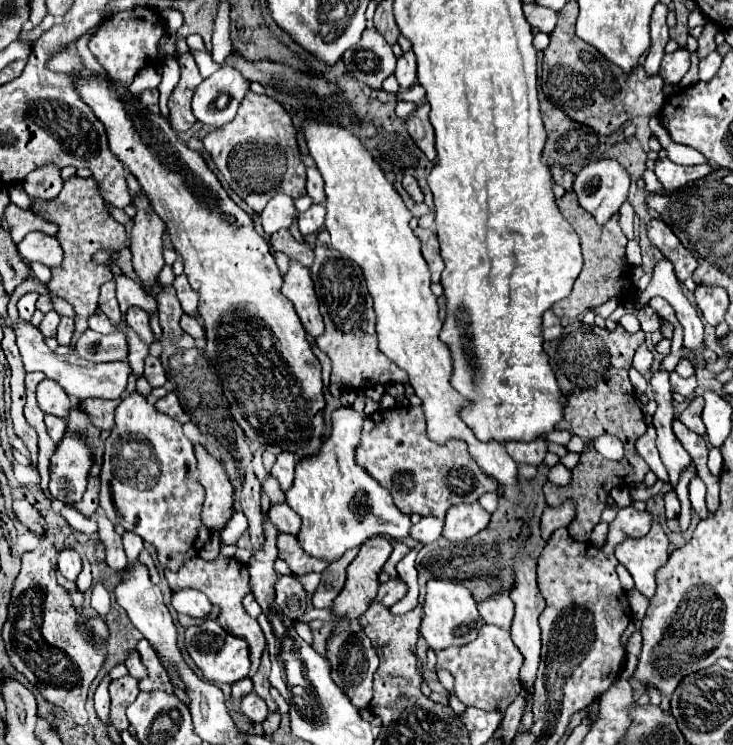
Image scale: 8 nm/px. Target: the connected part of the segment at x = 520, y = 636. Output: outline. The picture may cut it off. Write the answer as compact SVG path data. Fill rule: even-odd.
M523 559L519 561L519 567L515 567L515 579L517 579L517 585L515 585L515 591L511 593L511 599L515 603L515 619L513 619L513 625L511 625L511 637L513 637L513 643L515 647L521 651L523 655L523 667L521 667L521 673L519 673L519 679L521 679L521 685L523 689L529 693L529 699L527 699L527 709L531 707L531 697L533 697L533 683L537 679L537 667L539 667L539 651L541 651L541 631L539 631L539 615L545 607L545 599L541 597L539 593L539 587L537 587L537 573L535 573L535 561L531 559Z

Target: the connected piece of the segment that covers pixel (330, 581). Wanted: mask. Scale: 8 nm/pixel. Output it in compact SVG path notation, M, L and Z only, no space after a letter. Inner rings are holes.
M359 547L357 549L349 549L341 559L333 561L321 575L321 583L317 587L317 591L313 593L313 607L317 609L327 609L333 605L333 599L341 593L345 581L347 581L347 567L349 563L357 557Z

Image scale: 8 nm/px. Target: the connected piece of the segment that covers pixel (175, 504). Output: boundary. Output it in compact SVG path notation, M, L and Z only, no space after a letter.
M139 391L127 395L119 407L115 409L115 425L105 439L105 453L101 465L101 507L107 517L115 523L125 527L125 531L141 535L157 549L159 563L165 569L179 569L191 555L197 555L211 531L201 521L201 505L205 499L205 491L197 479L197 459L193 453L191 441L183 435L181 423L159 413Z

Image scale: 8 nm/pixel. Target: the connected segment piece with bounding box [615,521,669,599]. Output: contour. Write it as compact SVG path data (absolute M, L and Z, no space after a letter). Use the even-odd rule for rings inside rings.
M659 521L653 523L651 531L641 539L625 539L615 547L615 557L621 565L627 567L631 577L635 579L635 587L645 595L653 597L657 583L655 573L661 565L667 563L669 539Z

